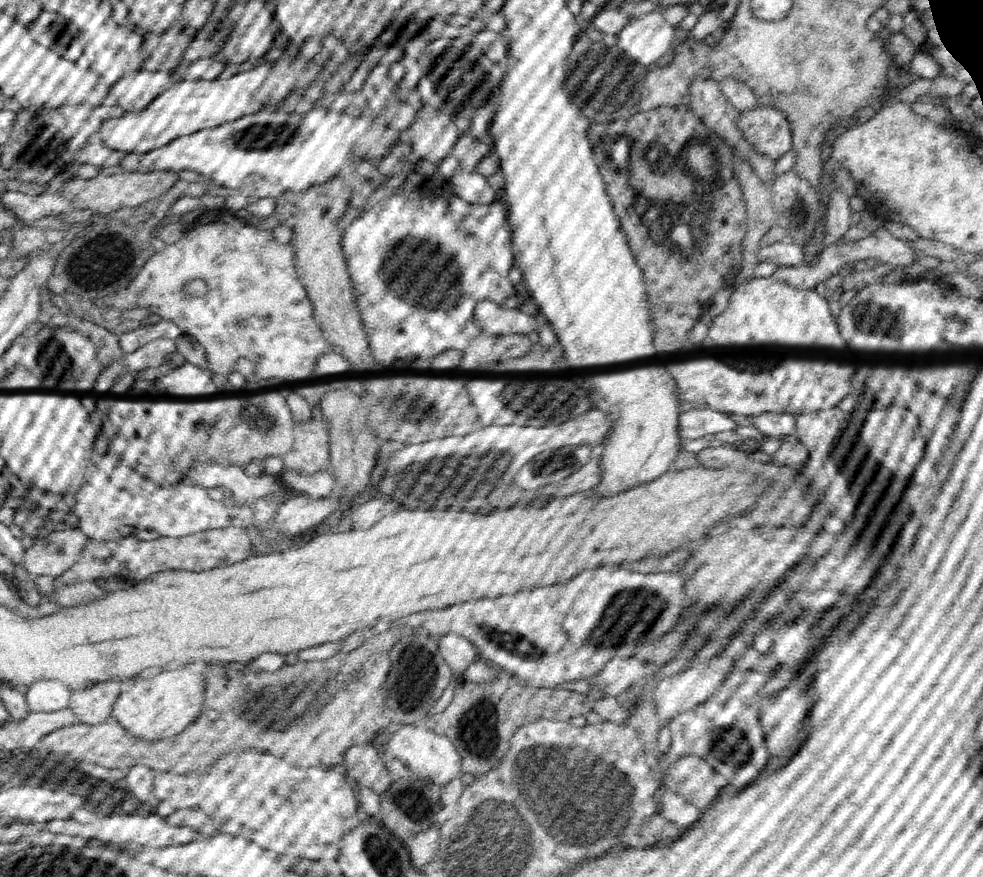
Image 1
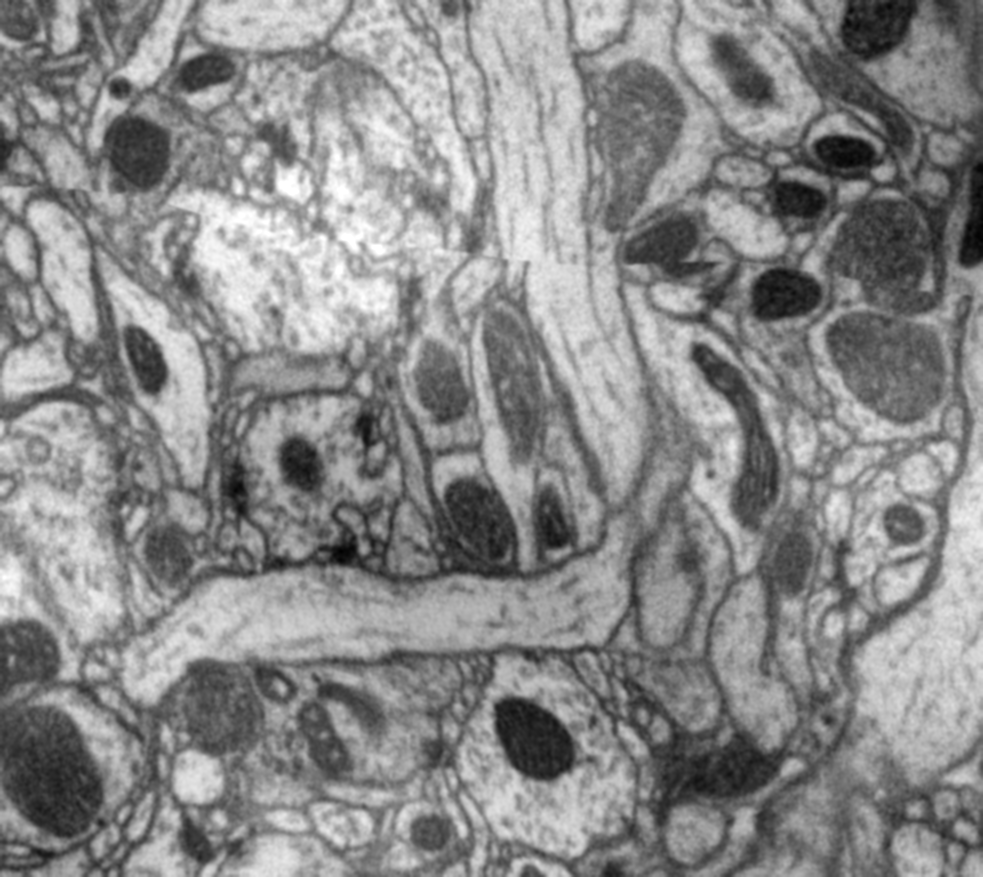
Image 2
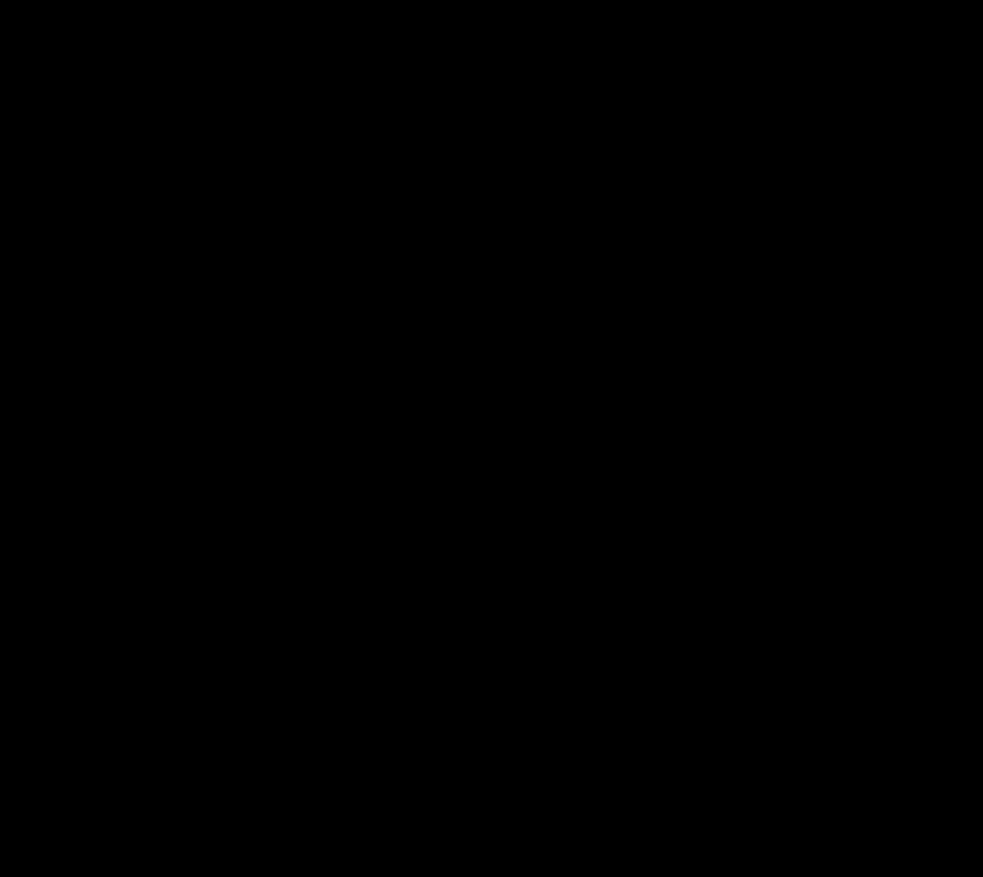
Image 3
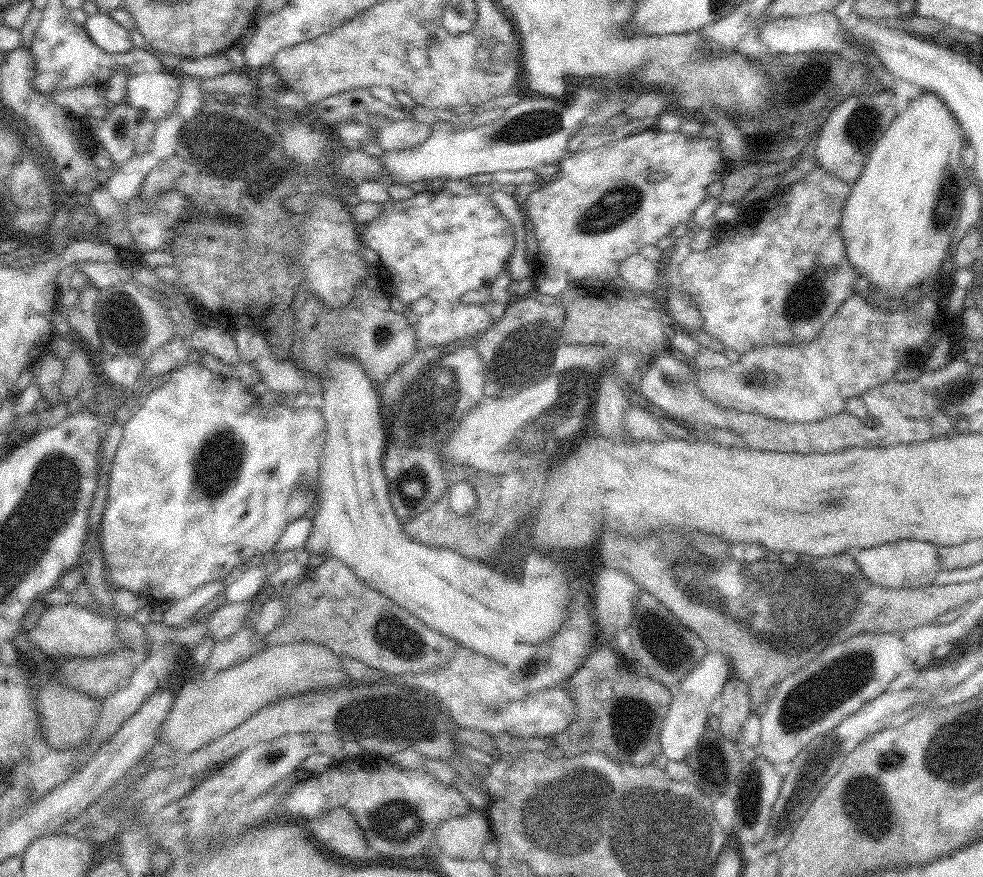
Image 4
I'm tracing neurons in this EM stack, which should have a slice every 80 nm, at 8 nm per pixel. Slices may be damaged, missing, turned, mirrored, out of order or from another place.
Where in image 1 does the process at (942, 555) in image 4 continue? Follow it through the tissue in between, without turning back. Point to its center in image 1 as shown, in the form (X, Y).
(94, 703)

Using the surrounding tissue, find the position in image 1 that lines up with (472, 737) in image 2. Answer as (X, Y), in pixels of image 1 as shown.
(730, 324)

